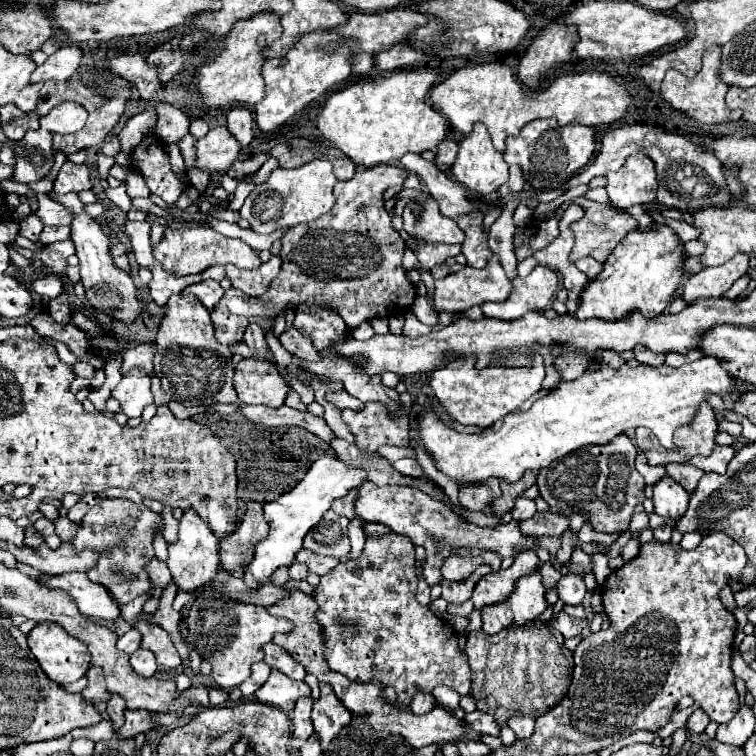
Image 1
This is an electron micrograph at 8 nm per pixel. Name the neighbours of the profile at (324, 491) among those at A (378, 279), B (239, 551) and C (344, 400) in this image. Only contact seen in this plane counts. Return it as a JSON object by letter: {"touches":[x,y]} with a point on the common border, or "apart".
{"A":"apart","B":{"touches":[261,540]},"C":"apart"}

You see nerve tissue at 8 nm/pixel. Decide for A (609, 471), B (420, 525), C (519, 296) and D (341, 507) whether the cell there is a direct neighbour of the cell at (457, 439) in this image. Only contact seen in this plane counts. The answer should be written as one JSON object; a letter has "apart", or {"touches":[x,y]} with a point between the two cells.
{"A":{"touches":[579,448]},"B":"apart","C":"apart","D":"apart"}

